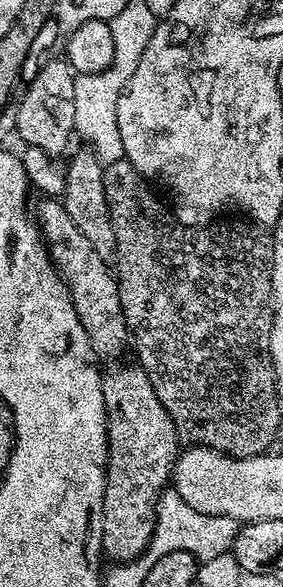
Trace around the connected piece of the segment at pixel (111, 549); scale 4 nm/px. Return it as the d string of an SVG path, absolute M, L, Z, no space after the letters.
M138 364L132 366L119 366L116 370L106 371L103 374L103 395L105 396L105 412L107 413L107 475L105 476L105 492L103 493L103 554L111 557L112 563L132 562L140 558L145 551L149 540L155 531L155 508L159 505L159 498L163 491L168 489L173 478L175 459L181 453L181 439L169 412L165 412L165 404L157 400L157 392L153 392L153 384L149 384L149 376L144 372L143 367Z

